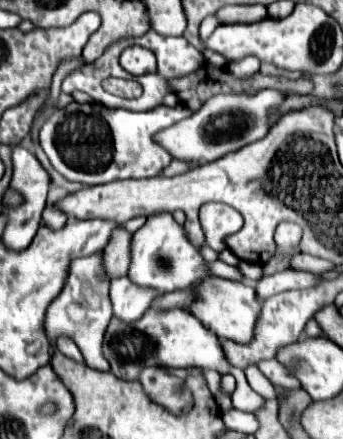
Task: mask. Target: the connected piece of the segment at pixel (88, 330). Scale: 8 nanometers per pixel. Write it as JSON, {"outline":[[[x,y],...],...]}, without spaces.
{"outline":[[[101,254],[75,258],[73,262],[69,262],[69,278],[65,280],[65,290],[61,290],[61,294],[45,310],[45,334],[49,338],[51,352],[57,338],[71,338],[79,346],[89,368],[107,372],[109,362],[101,354],[101,344],[113,312],[109,302],[109,282],[101,282],[97,278],[97,266],[101,266]]]}

